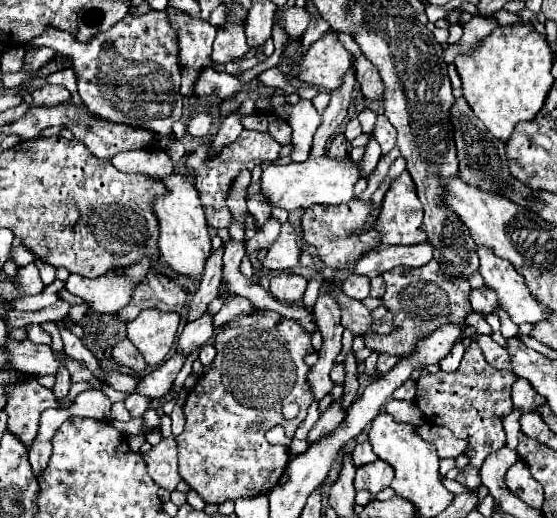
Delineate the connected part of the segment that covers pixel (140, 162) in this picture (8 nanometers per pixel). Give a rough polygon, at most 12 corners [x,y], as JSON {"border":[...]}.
{"border":[[123,151],[111,159],[123,173],[165,177],[173,161],[165,151]]}

